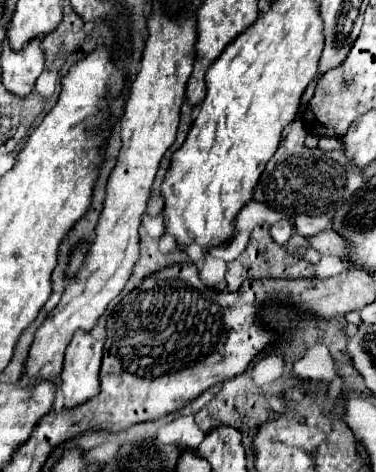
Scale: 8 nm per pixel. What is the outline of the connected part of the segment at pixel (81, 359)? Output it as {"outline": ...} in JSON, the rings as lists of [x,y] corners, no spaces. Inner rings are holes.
{"outline":[[[77,332],[65,352],[65,364],[61,372],[61,392],[65,396],[65,408],[75,408],[99,394],[99,368],[103,360],[103,344],[87,332]]]}

